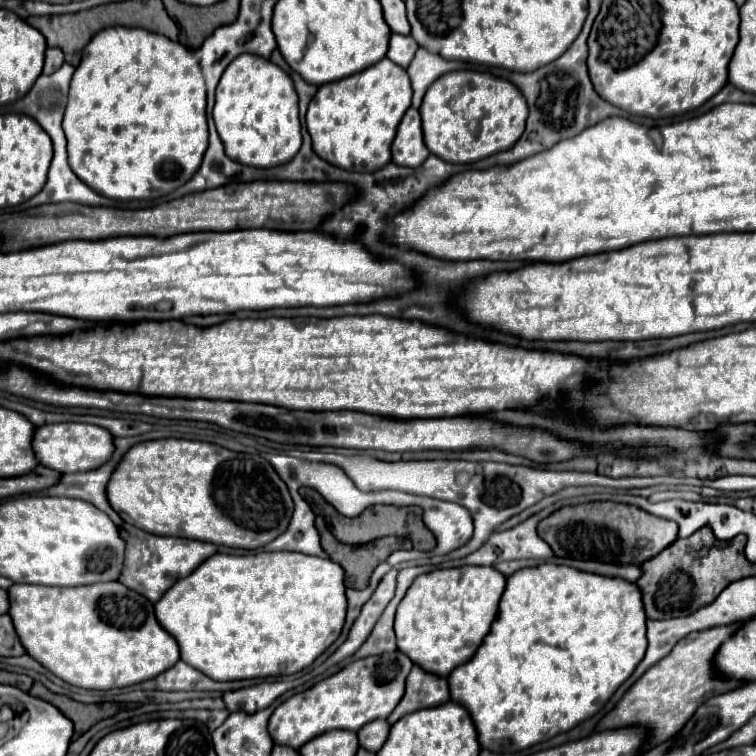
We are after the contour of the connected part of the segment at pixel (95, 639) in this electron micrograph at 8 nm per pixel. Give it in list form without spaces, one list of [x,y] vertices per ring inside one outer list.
[[[101,583],[89,587],[73,587],[73,589],[57,589],[57,587],[41,587],[41,585],[13,585],[9,589],[13,609],[9,615],[13,617],[17,635],[25,645],[27,653],[37,659],[43,667],[55,673],[59,679],[83,687],[83,689],[113,689],[113,687],[129,687],[143,681],[149,681],[175,665],[181,659],[179,645],[175,637],[171,637],[157,621],[153,603],[143,595],[127,589],[123,583]]]

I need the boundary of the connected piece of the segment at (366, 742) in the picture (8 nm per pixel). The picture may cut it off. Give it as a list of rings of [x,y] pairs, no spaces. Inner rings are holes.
[[[373,721],[373,725],[365,725],[365,729],[361,729],[361,733],[357,733],[359,747],[369,749],[371,753],[377,753],[383,747],[387,735],[389,735],[387,721]]]

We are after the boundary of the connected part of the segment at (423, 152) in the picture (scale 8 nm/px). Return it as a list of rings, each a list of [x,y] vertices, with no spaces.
[[[409,107],[399,123],[397,137],[391,145],[391,161],[401,167],[421,165],[429,157],[429,149],[423,143],[419,111]]]

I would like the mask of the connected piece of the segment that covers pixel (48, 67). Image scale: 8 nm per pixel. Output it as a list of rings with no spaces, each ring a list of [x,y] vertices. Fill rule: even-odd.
[[[47,49],[47,51],[45,51],[45,67],[43,67],[43,75],[55,73],[61,65],[63,65],[63,51],[61,51],[61,49]]]

